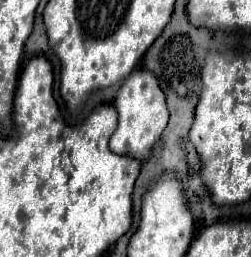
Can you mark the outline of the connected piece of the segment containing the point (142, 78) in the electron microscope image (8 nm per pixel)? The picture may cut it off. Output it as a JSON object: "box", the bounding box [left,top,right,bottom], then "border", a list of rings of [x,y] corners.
{"box":[109,67,169,161],"border":[[[141,67],[135,69],[125,79],[121,89],[117,91],[115,109],[119,113],[119,125],[117,125],[115,133],[111,135],[111,141],[109,141],[111,151],[115,151],[119,155],[129,155],[129,157],[139,159],[139,161],[149,159],[153,147],[161,139],[163,129],[167,127],[167,121],[169,121],[169,111],[167,111],[165,95],[163,95],[155,75],[151,75],[151,71],[141,69]]]}

